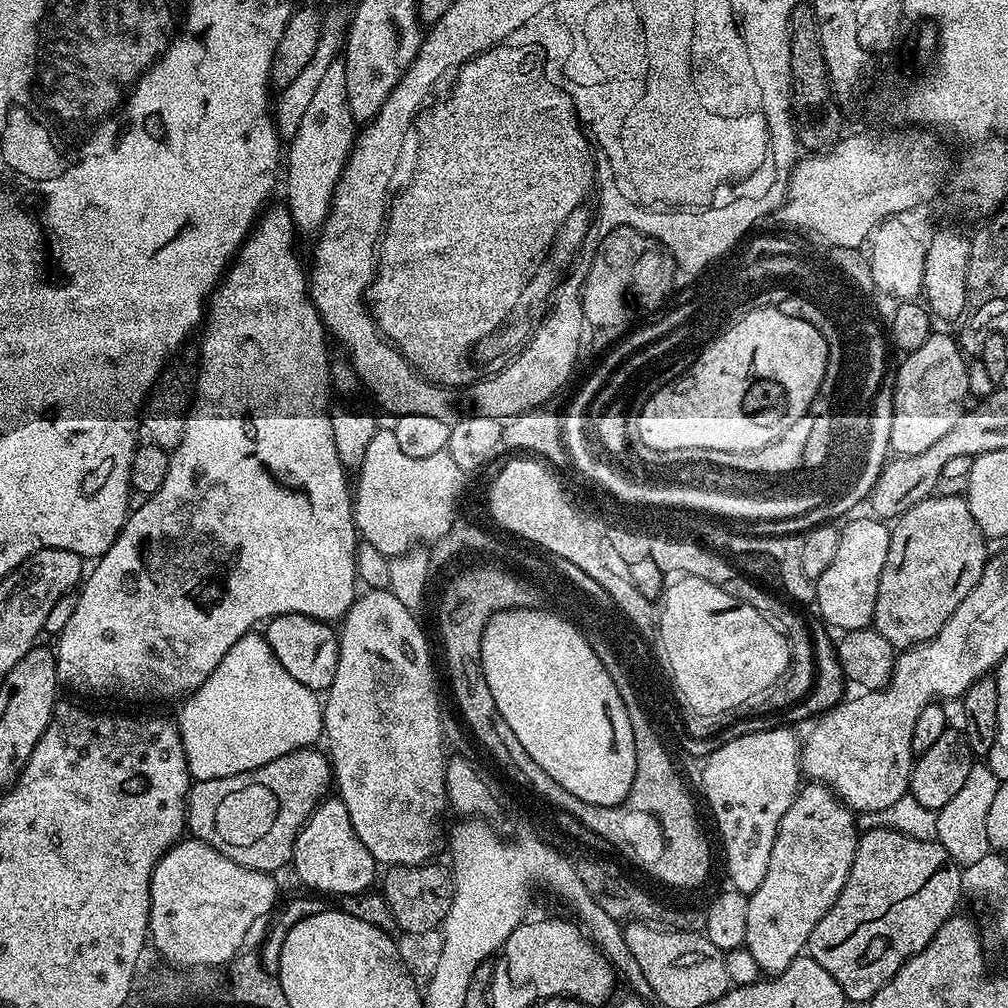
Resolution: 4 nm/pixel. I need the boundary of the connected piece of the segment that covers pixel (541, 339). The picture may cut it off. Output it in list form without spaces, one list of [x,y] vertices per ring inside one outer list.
[[[545,315],[518,355],[509,360],[501,372],[475,385],[475,411],[485,416],[502,417],[531,412],[534,408],[547,405],[548,398],[571,378],[572,367],[580,356],[580,339],[584,336],[586,324],[579,315],[576,316],[563,320],[560,316]]]

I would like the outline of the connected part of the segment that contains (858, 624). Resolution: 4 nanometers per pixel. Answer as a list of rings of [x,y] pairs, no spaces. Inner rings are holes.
[[[863,515],[841,527],[838,551],[834,553],[834,558],[830,561],[830,567],[827,568],[826,574],[822,574],[814,582],[816,588],[814,608],[820,611],[821,617],[819,616],[819,619],[829,629],[837,630],[836,628],[840,628],[841,633],[867,628],[873,623],[876,614],[876,599],[878,598],[878,582],[882,578],[882,566],[886,566],[886,554],[890,550],[892,534],[889,525],[871,515]]]

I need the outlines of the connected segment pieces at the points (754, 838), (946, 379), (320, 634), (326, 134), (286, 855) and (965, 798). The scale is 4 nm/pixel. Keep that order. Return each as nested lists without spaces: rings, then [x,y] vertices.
[[[768,726],[763,731],[716,746],[704,764],[704,796],[716,815],[716,824],[724,839],[724,864],[732,883],[729,885],[745,894],[762,886],[778,826],[802,787],[802,744],[798,736],[796,740],[791,727],[783,727]]]
[[[933,334],[918,346],[918,350],[903,357],[900,369],[894,372],[896,385],[891,389],[892,429],[888,439],[891,451],[896,456],[922,454],[929,446],[934,446],[942,434],[950,431],[950,426],[966,410],[964,399],[969,399],[967,384],[968,364],[959,343],[948,336]]]
[[[282,614],[267,621],[262,635],[267,640],[274,658],[302,686],[311,692],[323,693],[334,682],[334,674],[338,670],[338,654],[340,653],[340,637],[331,623],[315,620],[302,614]]]
[[[335,60],[325,71],[303,117],[296,136],[292,138],[286,152],[286,207],[291,214],[297,231],[319,231],[328,216],[333,191],[340,180],[341,170],[347,163],[350,151],[348,124],[352,119],[348,110],[346,94],[345,66]]]
[[[315,747],[299,748],[296,752],[274,758],[274,762],[266,762],[266,766],[258,766],[249,772],[234,774],[230,778],[195,781],[188,790],[187,831],[195,839],[226,854],[226,858],[238,862],[238,866],[276,874],[283,864],[287,865],[291,861],[296,833],[303,828],[316,805],[329,795],[328,787],[331,789],[334,784],[329,757],[323,751],[316,751]]]
[[[982,762],[973,763],[969,774],[962,782],[961,789],[954,794],[946,806],[937,811],[938,826],[936,827],[937,843],[950,854],[952,861],[963,870],[974,866],[979,859],[989,855],[990,846],[986,833],[986,816],[990,805],[999,788],[999,780]]]

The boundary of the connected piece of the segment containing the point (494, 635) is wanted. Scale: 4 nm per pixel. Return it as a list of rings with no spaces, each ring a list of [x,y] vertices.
[[[539,607],[496,612],[488,619],[482,634],[482,670],[497,717],[514,730],[526,754],[530,754],[562,790],[595,805],[612,804],[612,800],[620,800],[620,796],[628,792],[628,780],[632,780],[630,719],[617,686],[582,632],[568,628],[568,624],[560,620],[552,620],[552,616]]]

